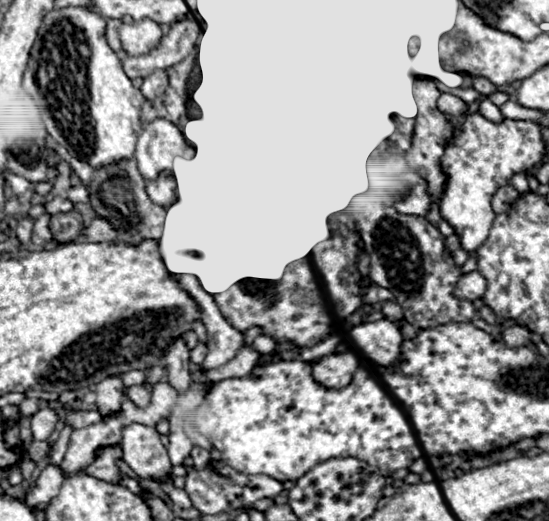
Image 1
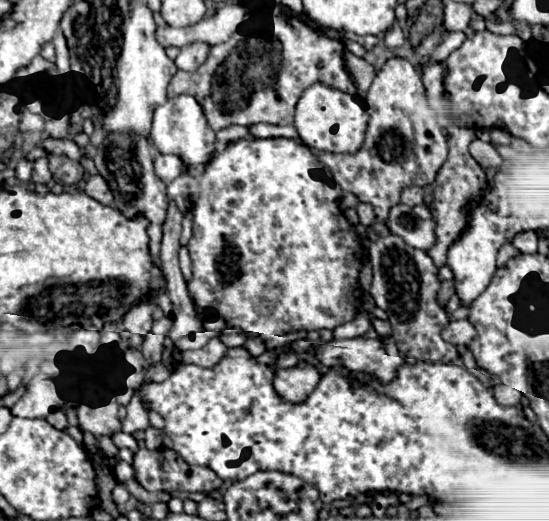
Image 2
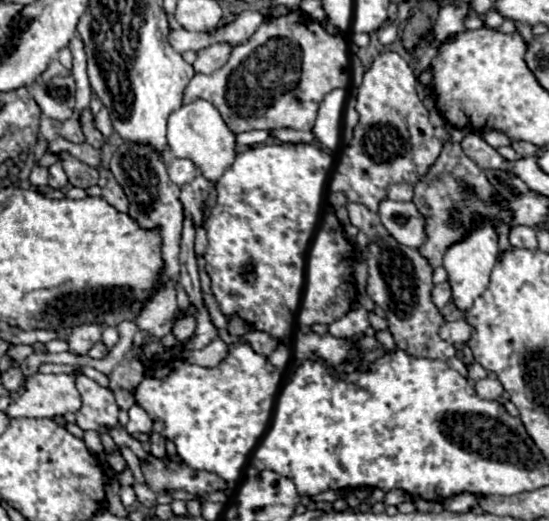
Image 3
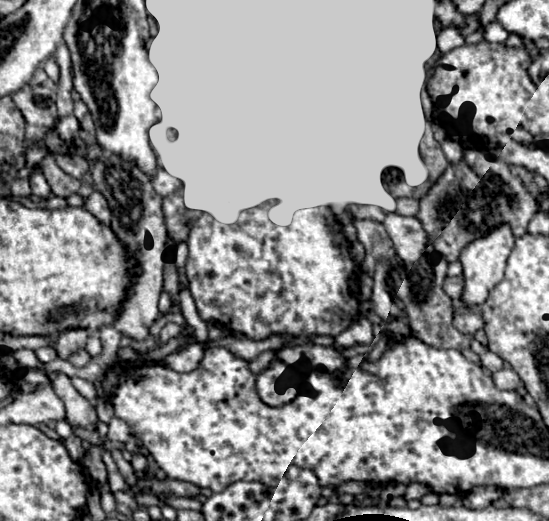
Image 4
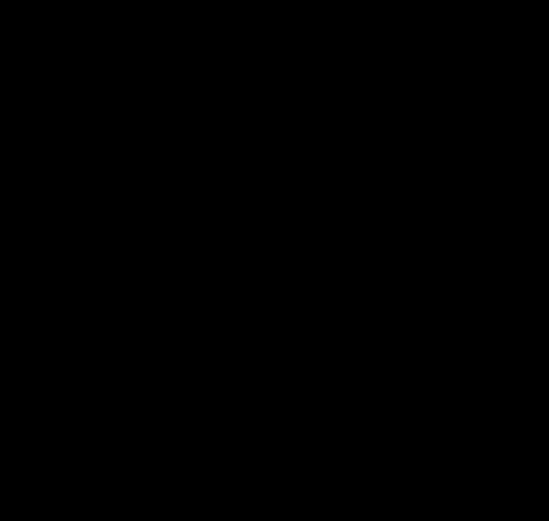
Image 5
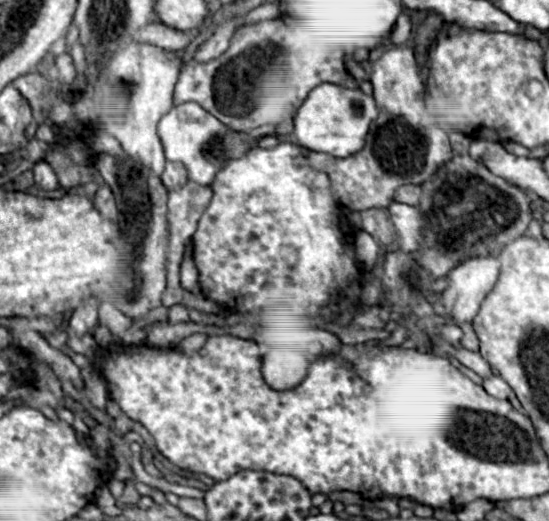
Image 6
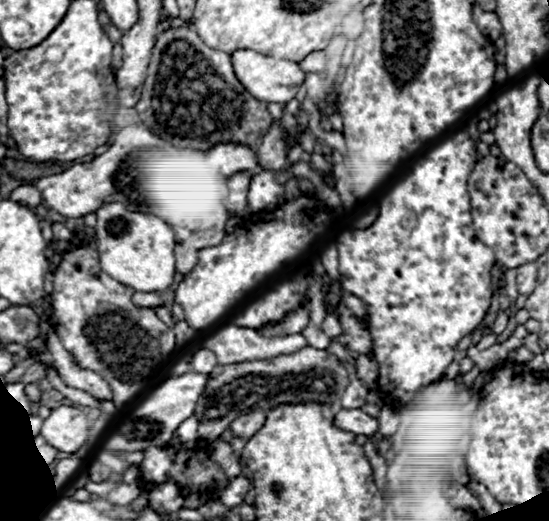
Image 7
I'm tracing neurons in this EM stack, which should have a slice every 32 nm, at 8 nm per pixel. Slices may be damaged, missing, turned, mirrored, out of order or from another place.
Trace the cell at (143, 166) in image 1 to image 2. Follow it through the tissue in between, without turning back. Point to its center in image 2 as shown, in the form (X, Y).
(180, 126)

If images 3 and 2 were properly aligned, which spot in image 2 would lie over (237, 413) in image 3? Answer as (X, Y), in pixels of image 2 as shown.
(230, 411)

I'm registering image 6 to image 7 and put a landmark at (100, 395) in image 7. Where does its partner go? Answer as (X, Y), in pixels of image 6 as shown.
(206, 47)

